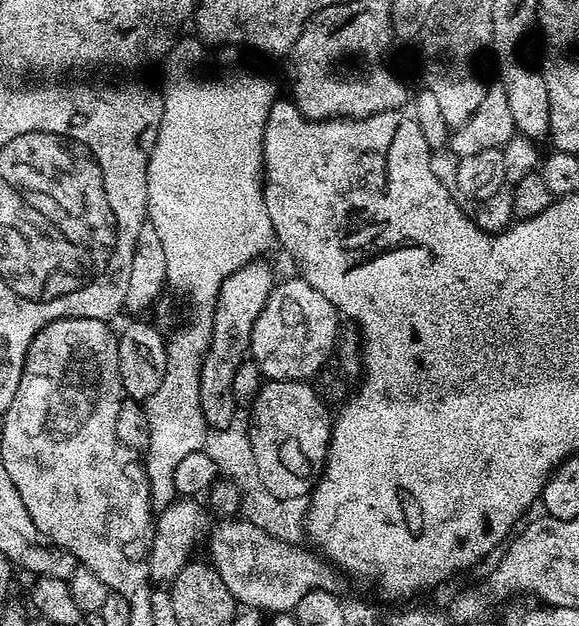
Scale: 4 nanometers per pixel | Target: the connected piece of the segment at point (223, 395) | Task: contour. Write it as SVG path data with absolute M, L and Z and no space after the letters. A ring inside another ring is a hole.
M263 258L251 260L233 274L229 274L216 299L212 338L200 370L201 414L211 430L225 430L233 421L237 407L233 398L233 374L237 374L239 361L244 359L245 353L251 347L253 322L257 322L257 314L261 314L277 283L274 270L265 261Z

